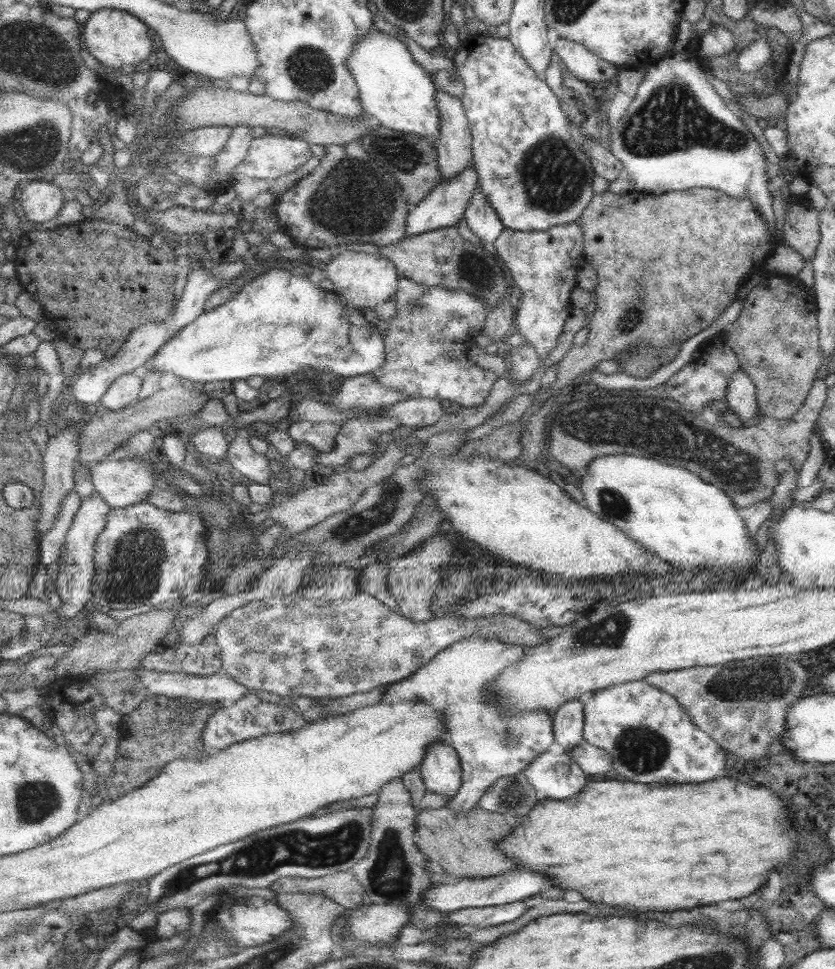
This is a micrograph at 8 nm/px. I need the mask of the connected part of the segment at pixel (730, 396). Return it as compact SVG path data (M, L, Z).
M739 368L739 372L730 374L725 402L739 420L744 421L756 415L758 406L755 400L755 387L743 369Z

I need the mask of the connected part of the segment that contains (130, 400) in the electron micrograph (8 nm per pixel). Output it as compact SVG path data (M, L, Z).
M141 372L123 374L111 384L109 390L102 398L100 406L117 411L123 410L127 406L134 406L140 401L141 389Z

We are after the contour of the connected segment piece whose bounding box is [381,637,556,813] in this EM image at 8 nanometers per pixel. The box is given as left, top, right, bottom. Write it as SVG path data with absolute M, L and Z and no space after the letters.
M469 637L465 641L456 642L448 649L442 650L433 657L427 665L416 670L411 677L404 678L403 681L392 683L383 695L382 702L423 702L431 704L433 708L441 708L448 717L448 741L460 755L462 769L464 770L464 784L461 785L460 792L449 799L449 806L458 813L466 813L479 806L479 801L488 788L497 782L499 778L513 776L524 771L532 762L549 750L551 744L556 743L554 733L553 716L543 709L538 711L523 711L516 715L510 715L490 703L488 697L489 684L501 676L510 664L519 662L526 653L526 647L516 644L509 644L500 641L497 637Z

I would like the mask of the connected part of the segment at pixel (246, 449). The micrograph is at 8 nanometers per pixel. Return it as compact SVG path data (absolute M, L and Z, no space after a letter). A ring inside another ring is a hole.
M238 429L231 441L227 457L227 469L235 468L243 476L258 484L269 484L271 477L275 476L271 464L266 456L253 450L248 437L254 432L251 429Z

